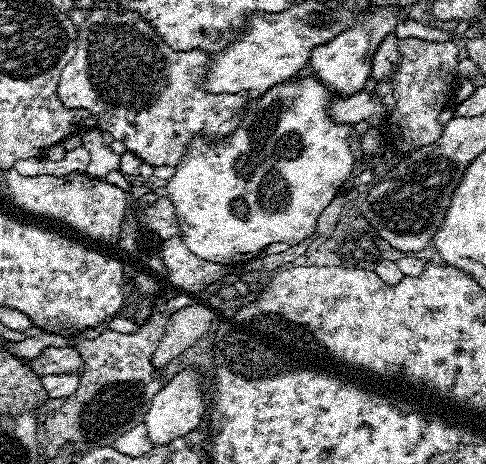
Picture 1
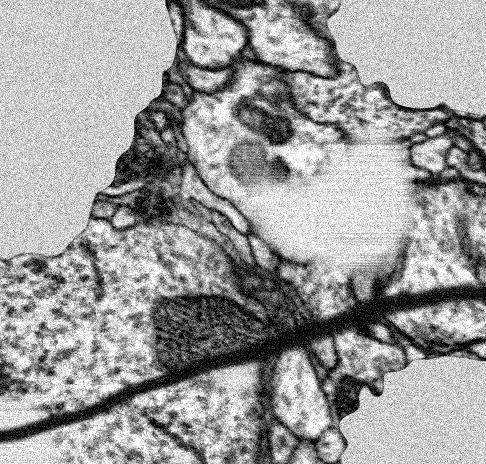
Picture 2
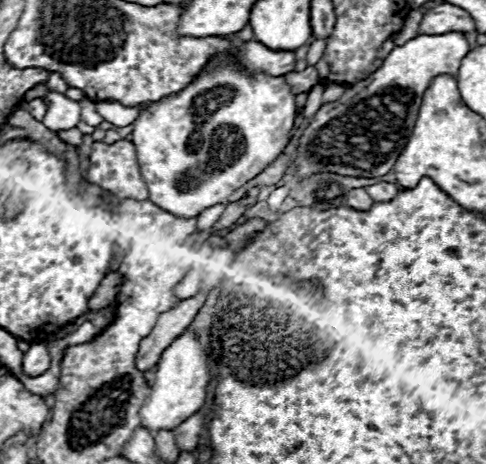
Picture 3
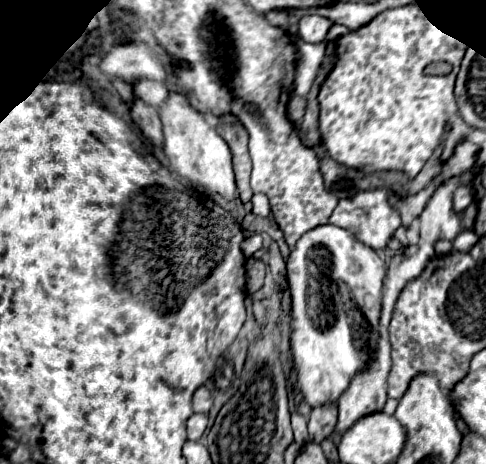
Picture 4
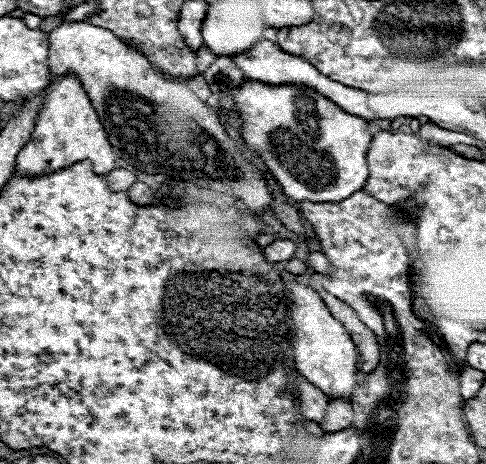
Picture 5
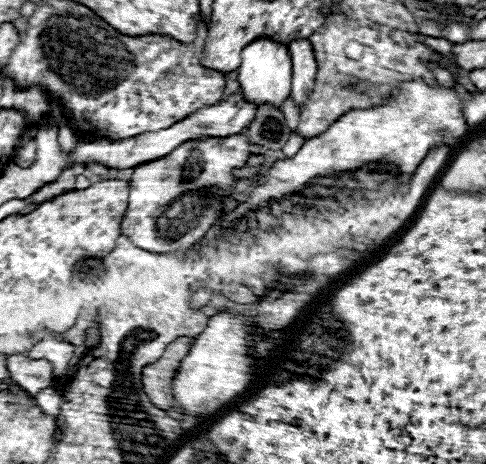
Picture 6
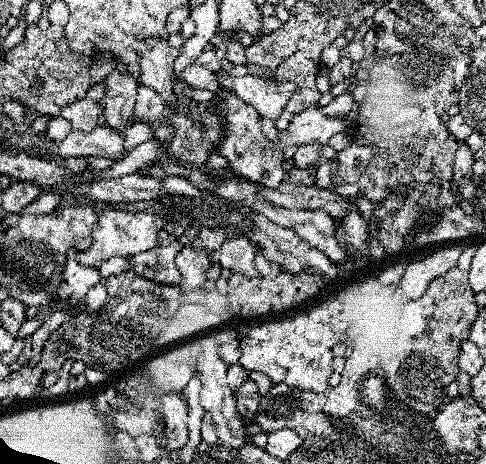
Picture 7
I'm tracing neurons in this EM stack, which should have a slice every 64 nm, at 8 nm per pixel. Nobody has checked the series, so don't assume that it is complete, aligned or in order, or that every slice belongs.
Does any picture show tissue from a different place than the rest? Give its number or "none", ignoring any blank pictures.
7

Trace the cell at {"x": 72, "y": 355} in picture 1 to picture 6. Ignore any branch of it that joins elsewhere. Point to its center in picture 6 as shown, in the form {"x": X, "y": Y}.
{"x": 32, "y": 375}

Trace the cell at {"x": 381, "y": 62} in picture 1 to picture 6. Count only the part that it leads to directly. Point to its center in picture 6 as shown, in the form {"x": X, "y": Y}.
{"x": 305, "y": 66}

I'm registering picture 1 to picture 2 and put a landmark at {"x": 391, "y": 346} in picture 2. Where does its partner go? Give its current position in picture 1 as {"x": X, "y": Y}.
{"x": 101, "y": 337}

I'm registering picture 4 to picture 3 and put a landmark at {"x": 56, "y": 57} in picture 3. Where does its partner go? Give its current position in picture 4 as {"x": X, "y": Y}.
{"x": 483, "y": 258}

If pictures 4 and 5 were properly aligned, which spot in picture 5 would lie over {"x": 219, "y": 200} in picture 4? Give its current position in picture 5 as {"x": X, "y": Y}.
{"x": 302, "y": 313}

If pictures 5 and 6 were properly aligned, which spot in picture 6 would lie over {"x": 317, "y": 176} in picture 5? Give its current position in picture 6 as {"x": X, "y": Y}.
{"x": 175, "y": 225}

